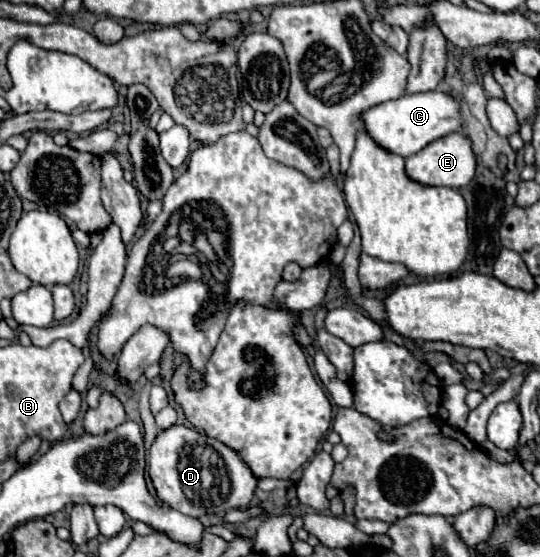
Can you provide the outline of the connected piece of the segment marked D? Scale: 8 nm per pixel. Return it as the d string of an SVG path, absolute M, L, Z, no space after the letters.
M173 425L155 437L149 451L149 475L159 501L191 517L201 517L207 511L219 515L231 509L245 509L251 505L257 487L251 469L233 449L185 425Z

